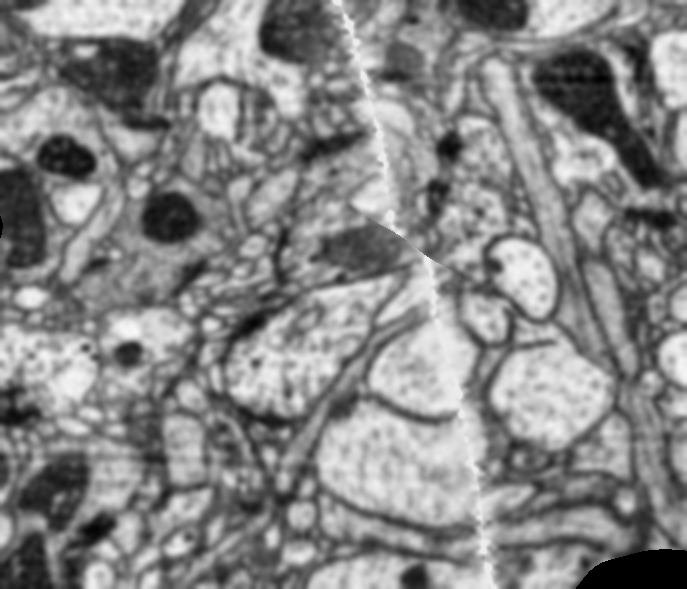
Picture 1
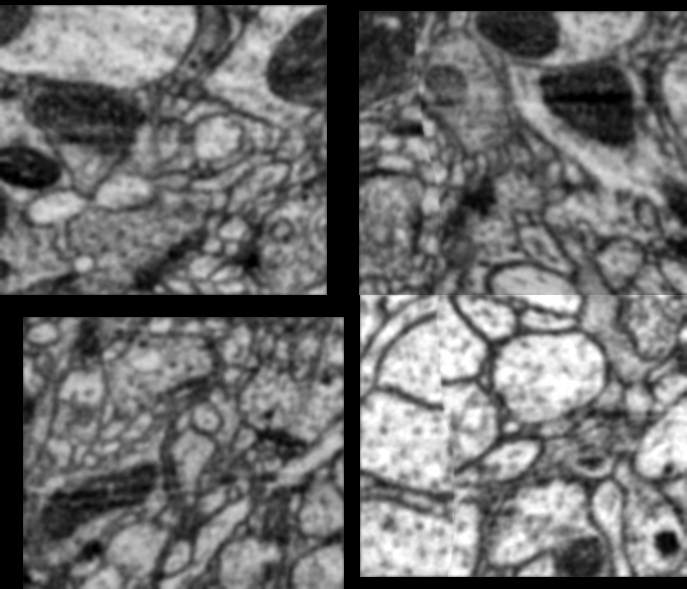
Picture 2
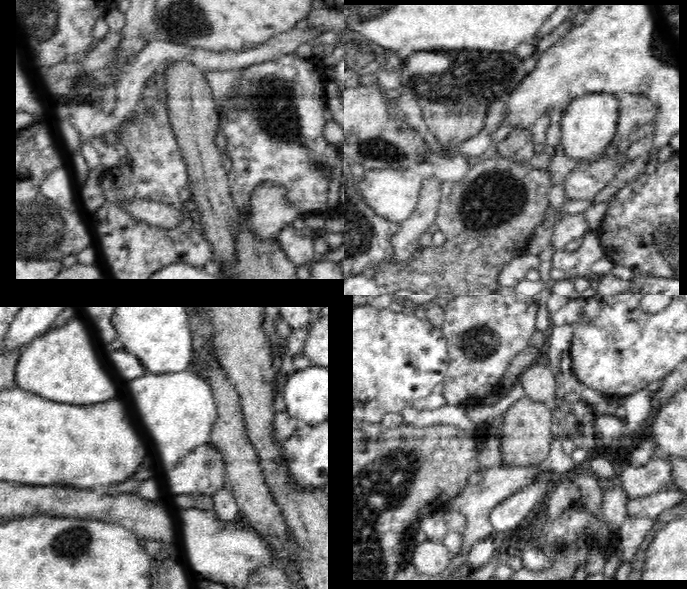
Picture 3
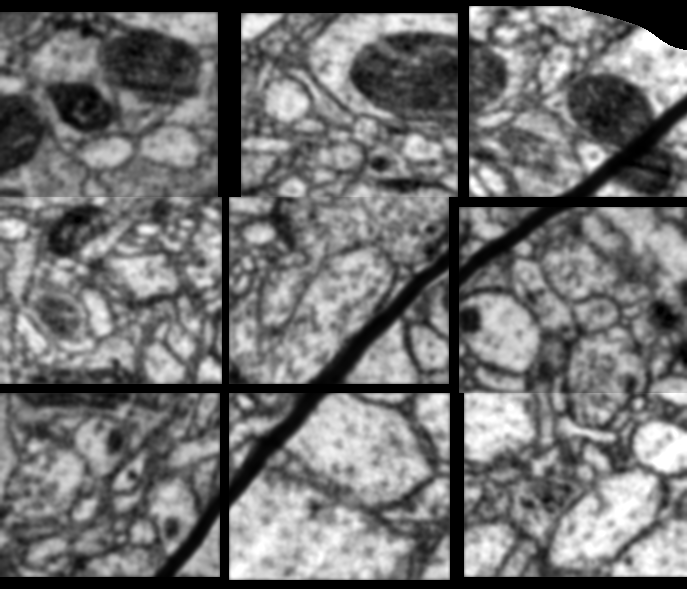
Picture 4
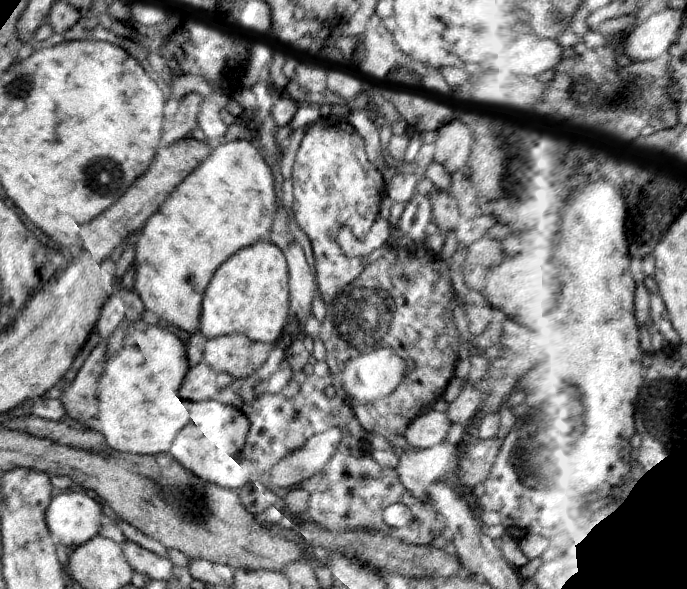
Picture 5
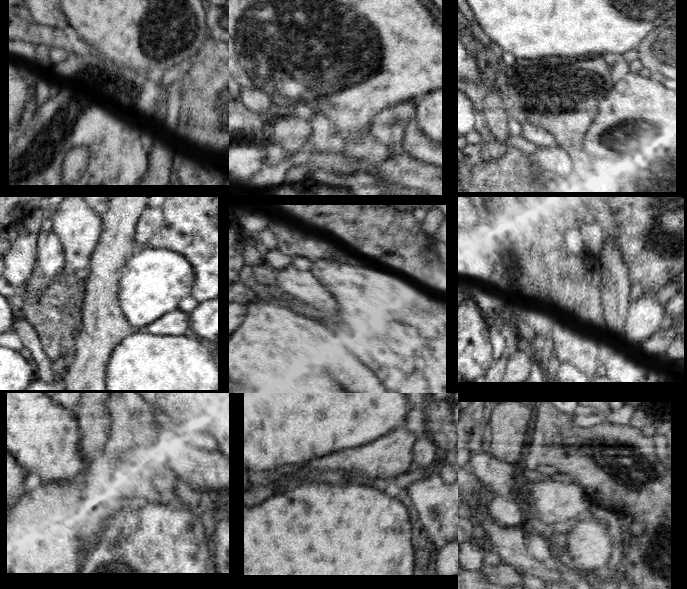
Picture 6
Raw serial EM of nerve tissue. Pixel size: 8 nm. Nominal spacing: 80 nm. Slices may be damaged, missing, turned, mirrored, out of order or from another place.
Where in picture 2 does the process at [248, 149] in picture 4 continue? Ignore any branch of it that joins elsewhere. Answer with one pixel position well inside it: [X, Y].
[222, 180]

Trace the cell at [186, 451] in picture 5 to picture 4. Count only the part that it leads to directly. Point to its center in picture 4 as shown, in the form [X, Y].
[503, 335]

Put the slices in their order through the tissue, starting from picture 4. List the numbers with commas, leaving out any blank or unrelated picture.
4, 2, 6, 1, 3, 5

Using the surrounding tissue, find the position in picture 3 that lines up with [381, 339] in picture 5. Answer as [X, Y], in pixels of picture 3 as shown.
[38, 202]

